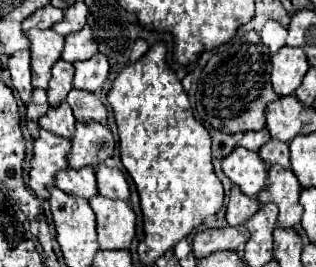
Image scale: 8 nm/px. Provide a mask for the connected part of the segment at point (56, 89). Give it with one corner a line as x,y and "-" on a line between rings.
60,58
60,60
52,66
52,78
50,78
48,90
46,90
48,102
50,102
52,106
60,104
60,102
66,98
66,94
68,94
70,88
72,88
72,64
70,64
70,62
64,62
64,60

